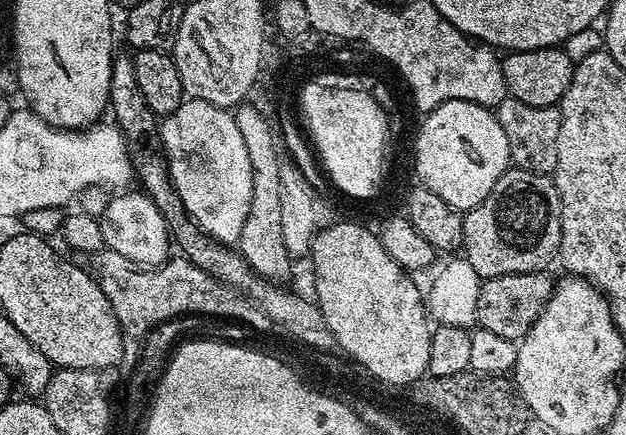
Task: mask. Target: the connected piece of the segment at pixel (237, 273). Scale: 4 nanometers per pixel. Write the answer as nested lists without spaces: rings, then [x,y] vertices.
[[[119,52],[114,56],[112,79],[109,80],[108,107],[111,114],[114,113],[114,123],[122,131],[122,136],[128,144],[128,149],[134,164],[135,176],[137,177],[137,180],[138,177],[140,179],[141,185],[139,186],[143,189],[146,196],[152,199],[152,201],[156,204],[157,210],[160,211],[160,215],[165,220],[166,228],[169,230],[171,235],[171,240],[175,243],[177,248],[179,246],[182,249],[183,253],[181,254],[194,266],[200,267],[206,273],[224,277],[224,279],[228,279],[228,281],[232,281],[232,283],[236,283],[236,285],[244,287],[250,295],[254,295],[254,297],[262,303],[262,307],[264,307],[264,309],[266,309],[266,311],[268,311],[268,313],[270,313],[270,315],[272,315],[278,323],[282,323],[282,325],[286,325],[290,331],[294,331],[294,333],[298,333],[298,335],[306,337],[306,341],[316,343],[316,345],[330,345],[330,343],[332,343],[332,337],[330,337],[330,333],[328,333],[328,329],[326,329],[326,325],[324,325],[322,317],[320,317],[320,315],[318,315],[318,313],[316,313],[310,305],[306,305],[306,303],[298,301],[296,297],[292,297],[292,295],[288,295],[288,293],[284,293],[284,291],[280,291],[280,289],[276,289],[276,287],[272,287],[272,285],[268,285],[268,283],[260,281],[257,273],[255,273],[247,261],[244,260],[241,253],[227,244],[206,236],[206,234],[202,232],[202,229],[190,219],[190,213],[184,207],[184,203],[183,200],[180,199],[178,189],[175,188],[173,183],[171,183],[170,170],[166,165],[166,160],[162,156],[161,150],[159,149],[161,146],[161,132],[158,119],[155,113],[153,113],[153,111],[148,107],[147,101],[142,96],[140,92],[140,85],[136,83],[135,65],[131,54],[127,53],[126,55]]]

